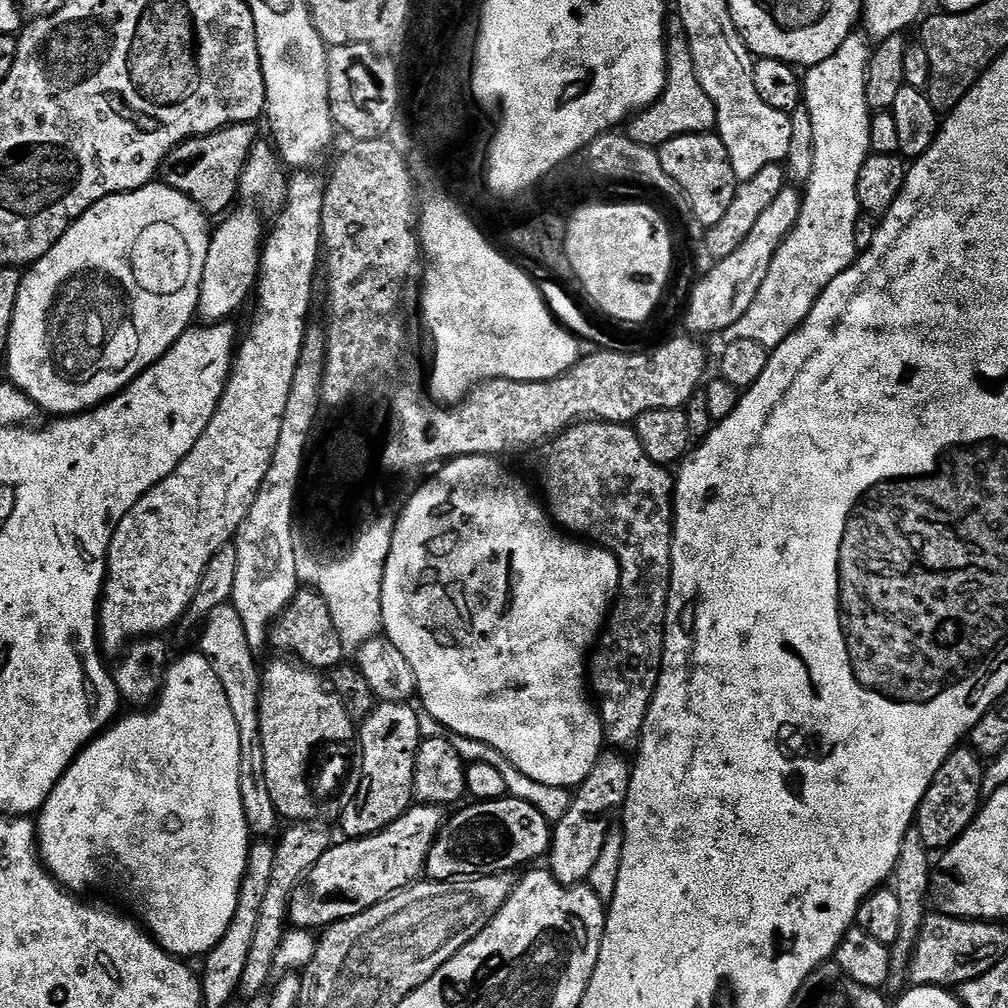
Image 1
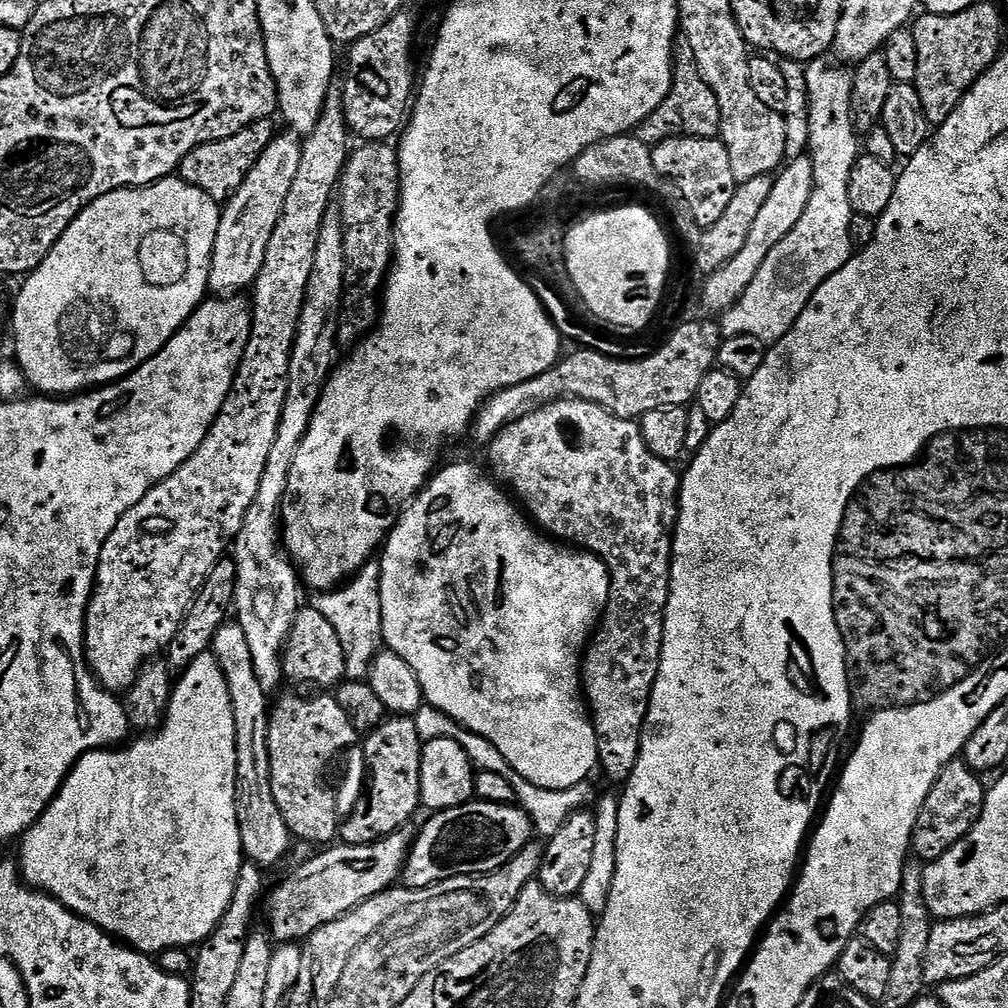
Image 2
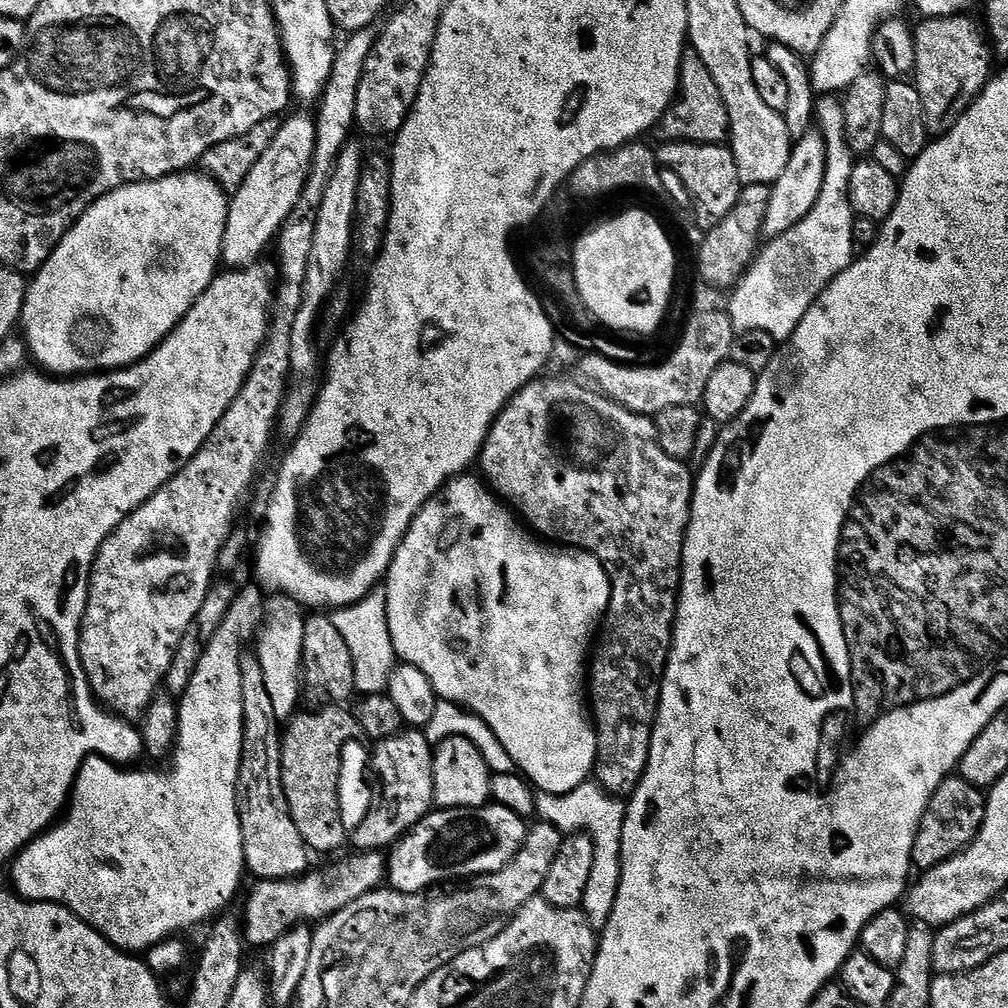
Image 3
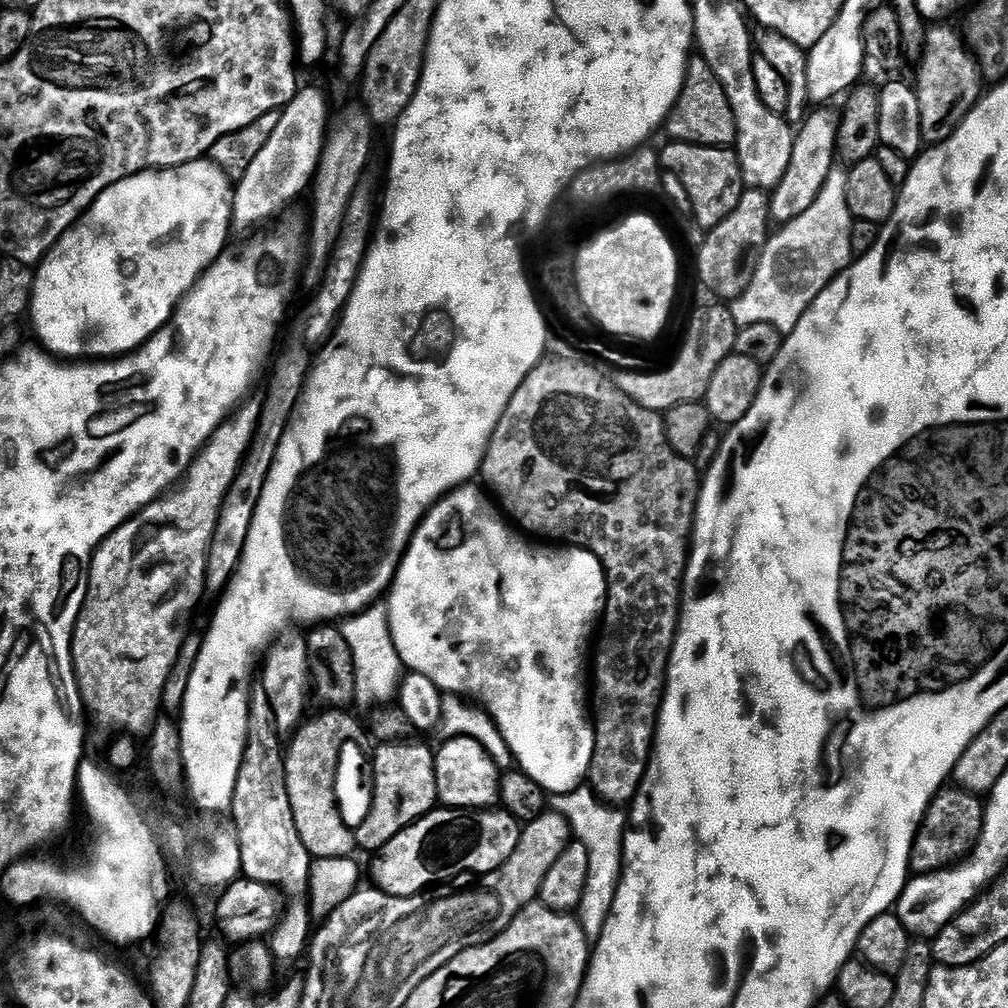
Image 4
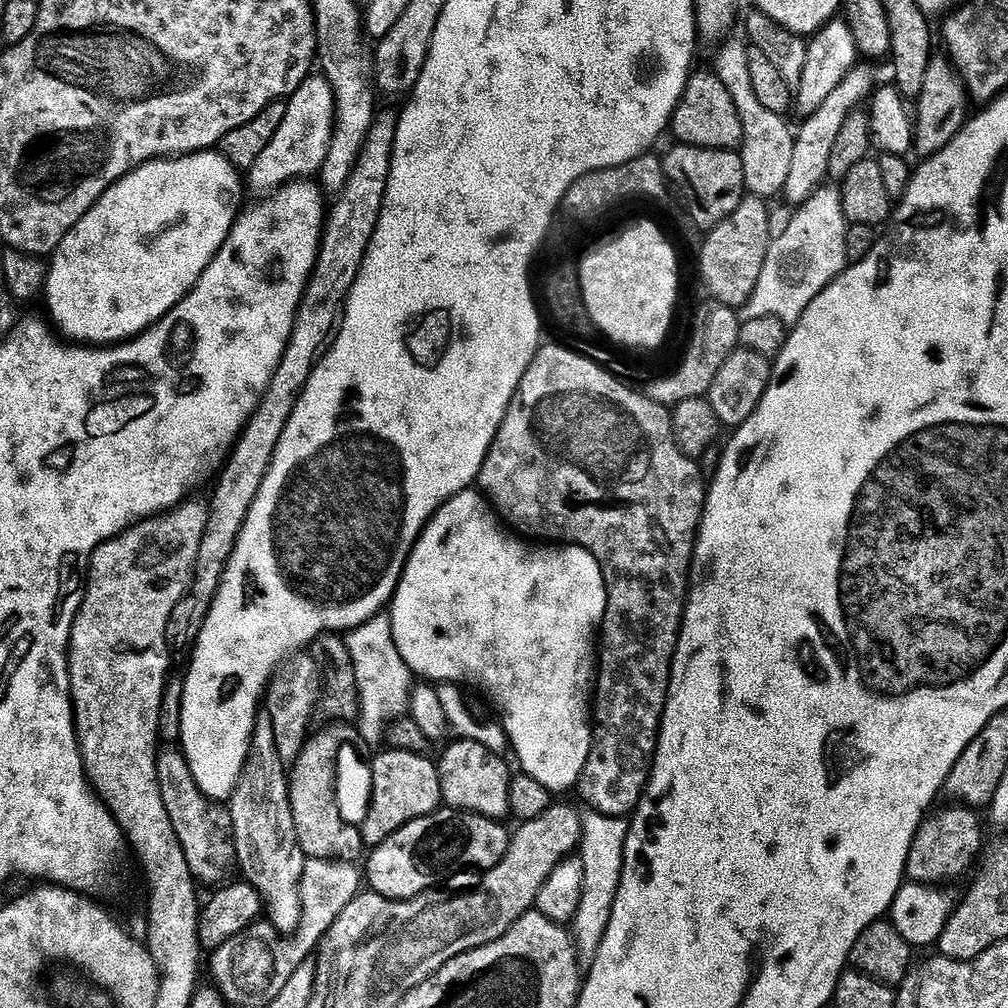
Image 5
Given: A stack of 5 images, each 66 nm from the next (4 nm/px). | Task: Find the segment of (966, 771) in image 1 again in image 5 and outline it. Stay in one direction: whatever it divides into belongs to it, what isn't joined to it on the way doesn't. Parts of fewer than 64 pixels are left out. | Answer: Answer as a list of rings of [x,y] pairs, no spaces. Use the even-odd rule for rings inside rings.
[[[967,806],[952,807],[956,808],[944,808],[941,812],[933,811],[914,834],[908,851],[906,869],[907,879],[911,883],[944,886],[947,880],[956,880],[968,871],[973,871],[986,844],[984,832],[980,829],[980,820],[976,817],[979,815]]]

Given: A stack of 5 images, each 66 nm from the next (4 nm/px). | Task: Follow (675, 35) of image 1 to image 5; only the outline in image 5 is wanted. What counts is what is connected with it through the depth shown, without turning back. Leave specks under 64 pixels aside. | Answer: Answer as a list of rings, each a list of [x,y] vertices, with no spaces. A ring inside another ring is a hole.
[[[699,70],[693,71],[688,78],[688,85],[684,88],[684,93],[680,99],[680,103],[676,106],[676,113],[672,115],[672,123],[670,125],[671,135],[676,135],[675,138],[681,144],[689,144],[695,148],[717,148],[718,150],[726,150],[731,152],[733,150],[739,149],[744,142],[744,131],[742,130],[742,118],[738,118],[738,106],[734,106],[734,98],[730,98],[730,90],[726,90],[726,86],[722,86],[722,82],[715,74],[711,71],[699,72]]]

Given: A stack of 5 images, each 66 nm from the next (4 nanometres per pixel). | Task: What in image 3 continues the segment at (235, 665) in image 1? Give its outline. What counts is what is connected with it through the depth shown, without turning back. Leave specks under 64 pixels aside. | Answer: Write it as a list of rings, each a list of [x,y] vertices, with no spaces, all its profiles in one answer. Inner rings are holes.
[[[241,655],[240,669],[244,745],[240,773],[236,779],[236,802],[240,809],[240,829],[244,839],[244,863],[247,871],[252,871],[260,880],[295,879],[309,871],[310,849],[302,834],[298,834],[298,826],[294,826],[294,818],[286,802],[286,790],[280,769],[282,728],[274,714],[274,705],[270,702],[266,681],[262,679],[262,666],[255,655]]]

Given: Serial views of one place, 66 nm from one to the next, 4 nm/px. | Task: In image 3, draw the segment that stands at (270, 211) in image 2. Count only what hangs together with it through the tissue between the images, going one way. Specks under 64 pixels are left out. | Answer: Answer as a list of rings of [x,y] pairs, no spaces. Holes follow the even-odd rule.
[[[311,115],[292,116],[281,123],[266,154],[258,158],[254,170],[246,174],[246,182],[242,182],[242,186],[231,197],[222,253],[223,263],[229,269],[239,270],[255,265],[264,247],[277,239],[288,215],[296,209],[296,203],[300,200],[315,149],[316,121]]]

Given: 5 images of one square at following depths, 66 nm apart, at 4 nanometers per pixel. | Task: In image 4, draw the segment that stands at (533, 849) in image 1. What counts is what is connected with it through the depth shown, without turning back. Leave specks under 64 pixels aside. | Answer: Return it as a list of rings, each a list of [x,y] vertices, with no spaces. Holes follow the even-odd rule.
[[[437,807],[427,812],[420,820],[415,820],[409,828],[404,828],[386,846],[380,849],[372,864],[372,876],[375,887],[391,896],[419,897],[423,888],[436,884],[439,880],[452,880],[463,872],[487,874],[498,870],[514,854],[520,841],[522,825],[509,812],[503,810],[457,810],[455,808]]]

